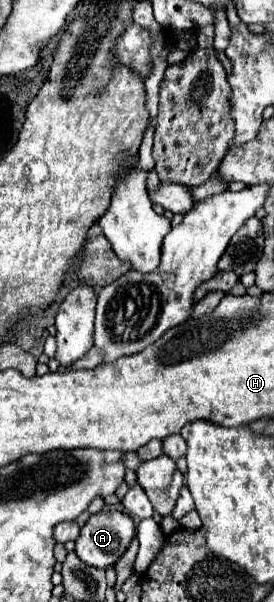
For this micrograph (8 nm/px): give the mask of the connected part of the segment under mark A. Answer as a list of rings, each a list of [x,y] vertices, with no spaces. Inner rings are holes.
[[[101,511],[81,527],[75,553],[85,565],[107,569],[127,551],[135,535],[133,517],[121,511]]]

